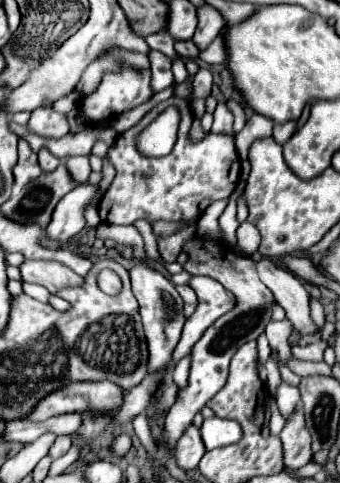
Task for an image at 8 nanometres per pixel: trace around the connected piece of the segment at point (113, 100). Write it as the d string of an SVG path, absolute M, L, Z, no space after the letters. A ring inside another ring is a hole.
M124 67L120 73L106 73L98 89L92 95L80 99L80 113L90 123L102 123L134 109L150 97L150 71Z

